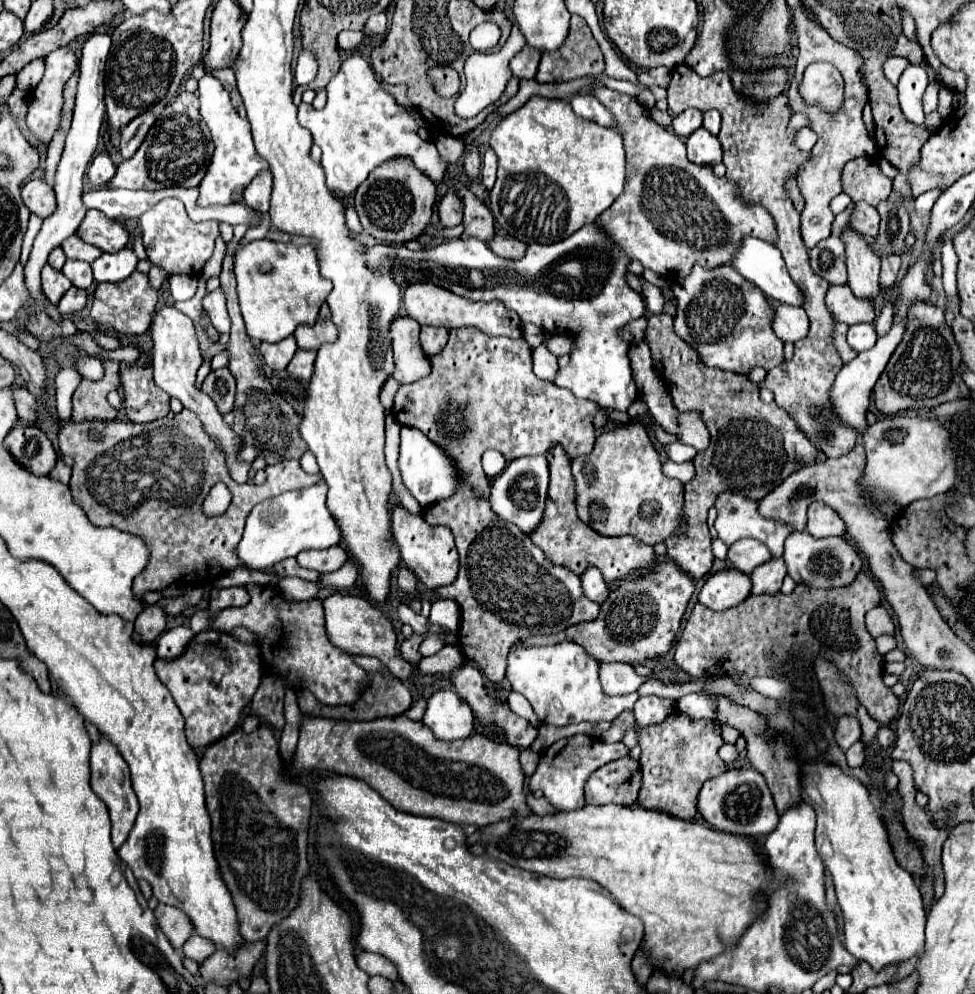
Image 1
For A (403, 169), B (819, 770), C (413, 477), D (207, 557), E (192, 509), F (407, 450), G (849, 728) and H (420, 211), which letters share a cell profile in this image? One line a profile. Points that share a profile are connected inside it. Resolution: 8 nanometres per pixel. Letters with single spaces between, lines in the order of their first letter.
A H
B
C F
D E
G

